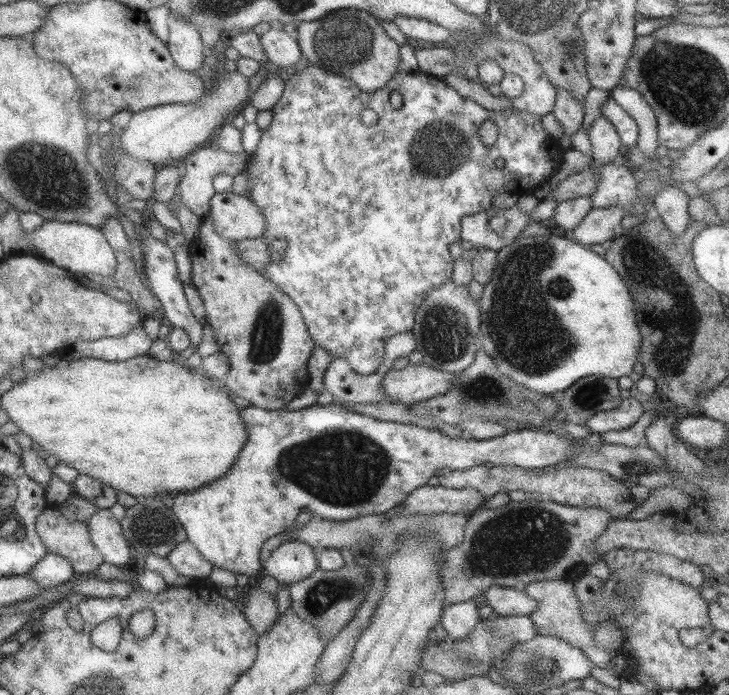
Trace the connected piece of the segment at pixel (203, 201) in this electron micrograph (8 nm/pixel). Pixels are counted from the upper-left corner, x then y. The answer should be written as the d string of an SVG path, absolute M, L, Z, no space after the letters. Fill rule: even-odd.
M207 144L197 148L194 152L187 154L179 163L182 169L182 177L180 178L178 189L180 193L180 201L187 206L193 214L199 218L206 218L209 213L209 198L215 194L215 190L211 185L213 176L217 174L228 174L234 177L239 171L244 170L251 156L242 153L239 155L231 155L224 152L221 148Z

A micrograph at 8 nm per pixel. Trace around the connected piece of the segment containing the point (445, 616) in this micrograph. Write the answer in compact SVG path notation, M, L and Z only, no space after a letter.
M475 601L456 602L444 605L440 615L441 627L451 639L461 639L480 622Z

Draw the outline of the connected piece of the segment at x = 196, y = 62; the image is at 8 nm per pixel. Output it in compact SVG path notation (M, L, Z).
M175 17L168 21L168 39L165 43L169 55L180 70L196 74L203 63L203 44L199 32L187 19Z

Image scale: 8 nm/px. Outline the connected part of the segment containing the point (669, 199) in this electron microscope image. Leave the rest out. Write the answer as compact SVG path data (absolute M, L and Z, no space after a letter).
M673 185L663 187L653 197L653 215L661 218L665 227L675 237L681 235L690 222L691 217L687 212L688 200L687 194Z

